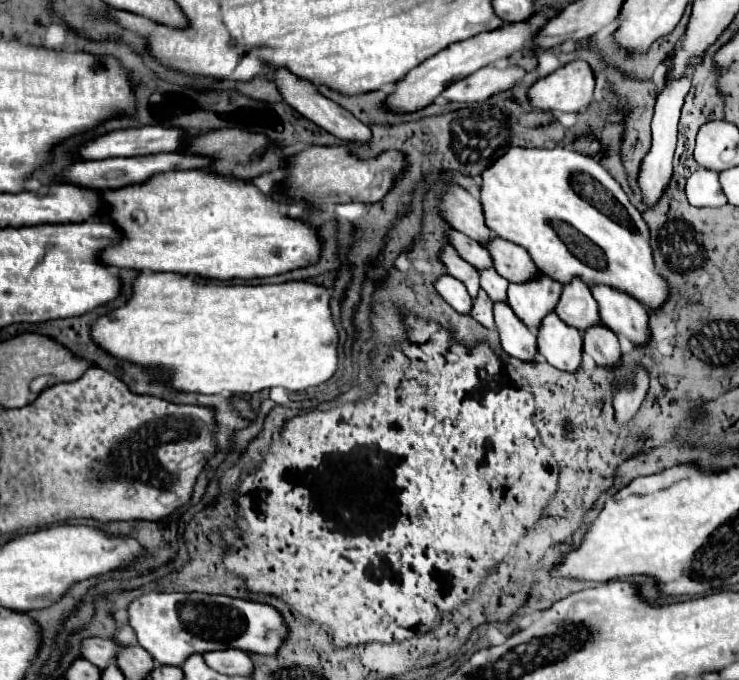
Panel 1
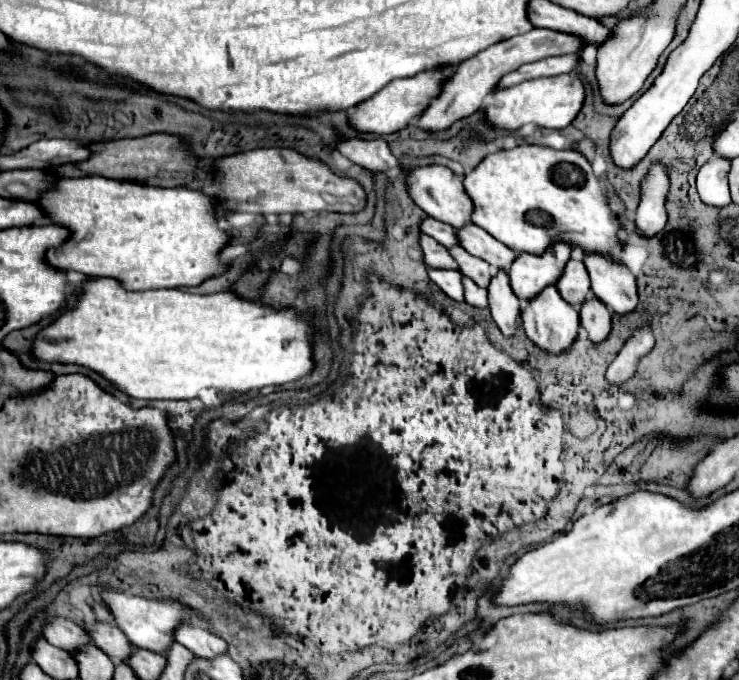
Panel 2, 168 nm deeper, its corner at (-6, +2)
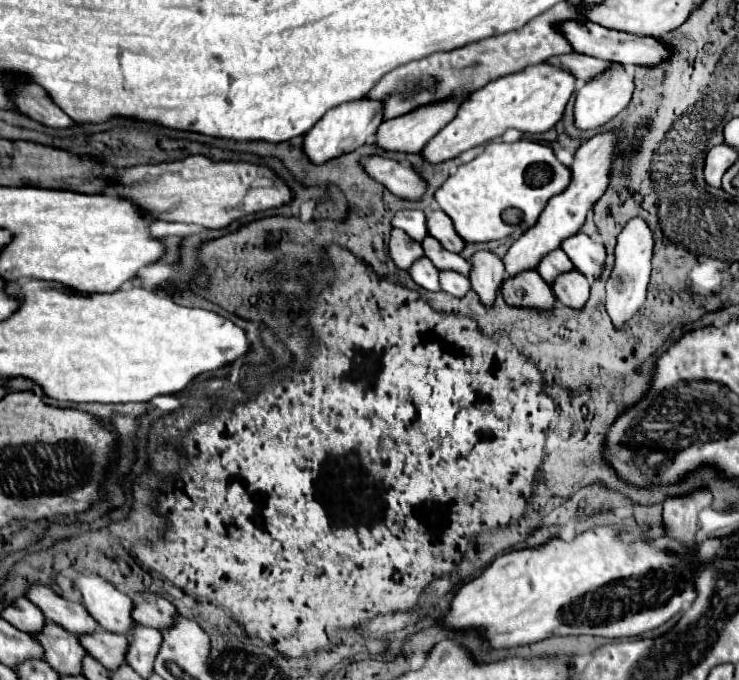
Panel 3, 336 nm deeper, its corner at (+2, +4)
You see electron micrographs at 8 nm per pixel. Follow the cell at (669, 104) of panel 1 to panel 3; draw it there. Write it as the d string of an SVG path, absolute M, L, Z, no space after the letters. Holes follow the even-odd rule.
M642 218L630 220L618 236L618 244L616 244L616 252L614 252L614 268L606 282L606 312L612 318L616 328L624 326L624 322L628 322L646 300L652 246L654 246L652 232Z

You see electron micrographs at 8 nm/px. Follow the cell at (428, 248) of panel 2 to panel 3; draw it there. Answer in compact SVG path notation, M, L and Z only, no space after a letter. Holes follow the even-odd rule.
M392 230L388 242L388 256L392 258L396 268L408 270L416 258L424 256L424 252L420 250L420 242L408 238L408 234L404 234L402 230Z

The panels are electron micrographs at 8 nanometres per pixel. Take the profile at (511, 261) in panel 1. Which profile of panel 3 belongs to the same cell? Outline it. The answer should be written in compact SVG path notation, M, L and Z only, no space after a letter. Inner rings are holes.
M442 210L426 214L426 224L428 224L426 226L428 234L434 236L446 250L460 252L464 248L464 240L456 234L456 230L452 226L452 220Z

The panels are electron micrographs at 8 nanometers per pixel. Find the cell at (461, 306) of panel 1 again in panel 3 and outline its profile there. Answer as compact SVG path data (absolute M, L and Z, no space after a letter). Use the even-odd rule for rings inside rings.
M418 258L410 270L408 270L410 278L424 290L430 290L430 292L436 292L440 290L440 284L438 284L438 268L432 266L432 262L428 262L428 258Z

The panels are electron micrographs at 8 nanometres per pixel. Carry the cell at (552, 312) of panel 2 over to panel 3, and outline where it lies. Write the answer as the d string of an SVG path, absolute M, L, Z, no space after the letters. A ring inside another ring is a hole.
M524 270L514 276L508 276L502 282L502 298L512 306L530 306L530 308L552 308L556 298L552 296L550 284L546 284L536 270Z

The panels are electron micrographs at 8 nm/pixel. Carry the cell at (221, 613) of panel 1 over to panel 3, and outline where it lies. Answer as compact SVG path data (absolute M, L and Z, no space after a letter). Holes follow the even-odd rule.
M80 574L78 578L74 578L74 588L82 594L82 604L84 604L84 608L88 610L88 614L90 614L102 628L106 628L106 630L110 630L110 632L114 632L114 634L126 634L126 632L128 632L130 624L134 622L132 616L130 616L134 604L132 604L132 600L130 600L126 594L118 592L118 590L116 590L110 582L106 582L104 578L84 576L84 574Z

